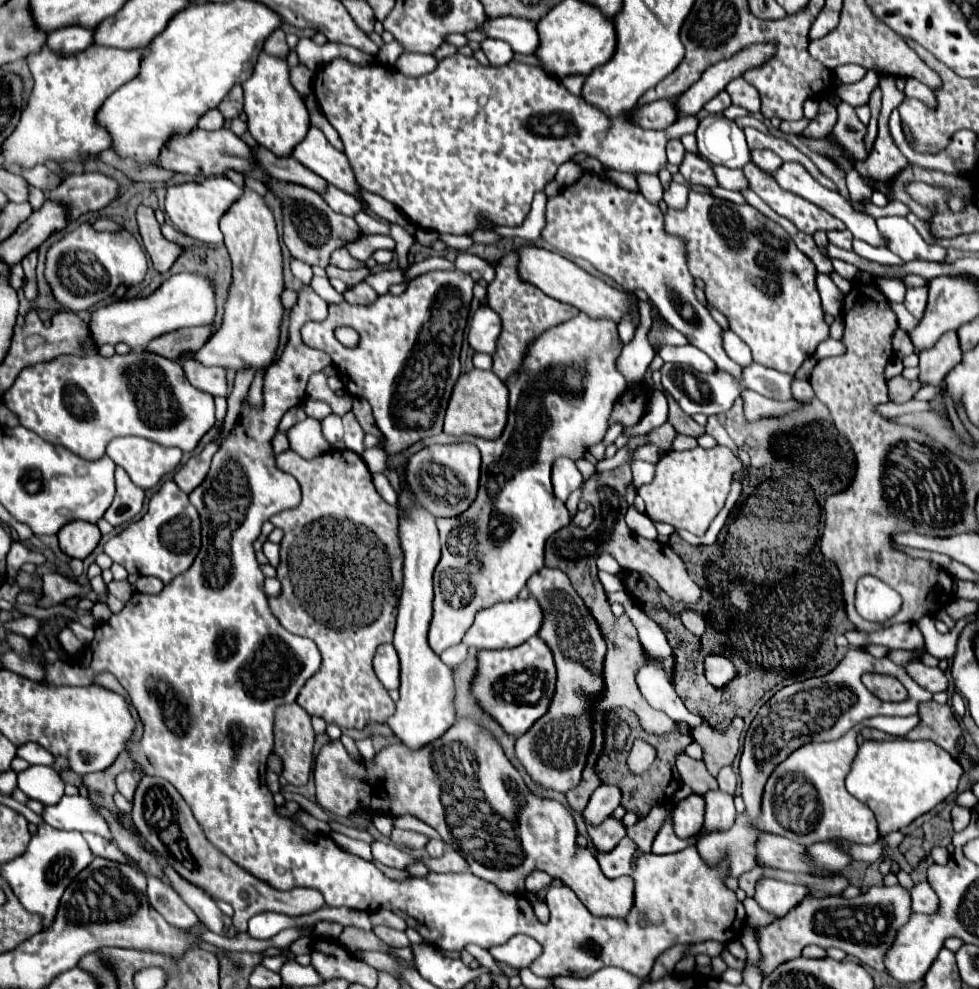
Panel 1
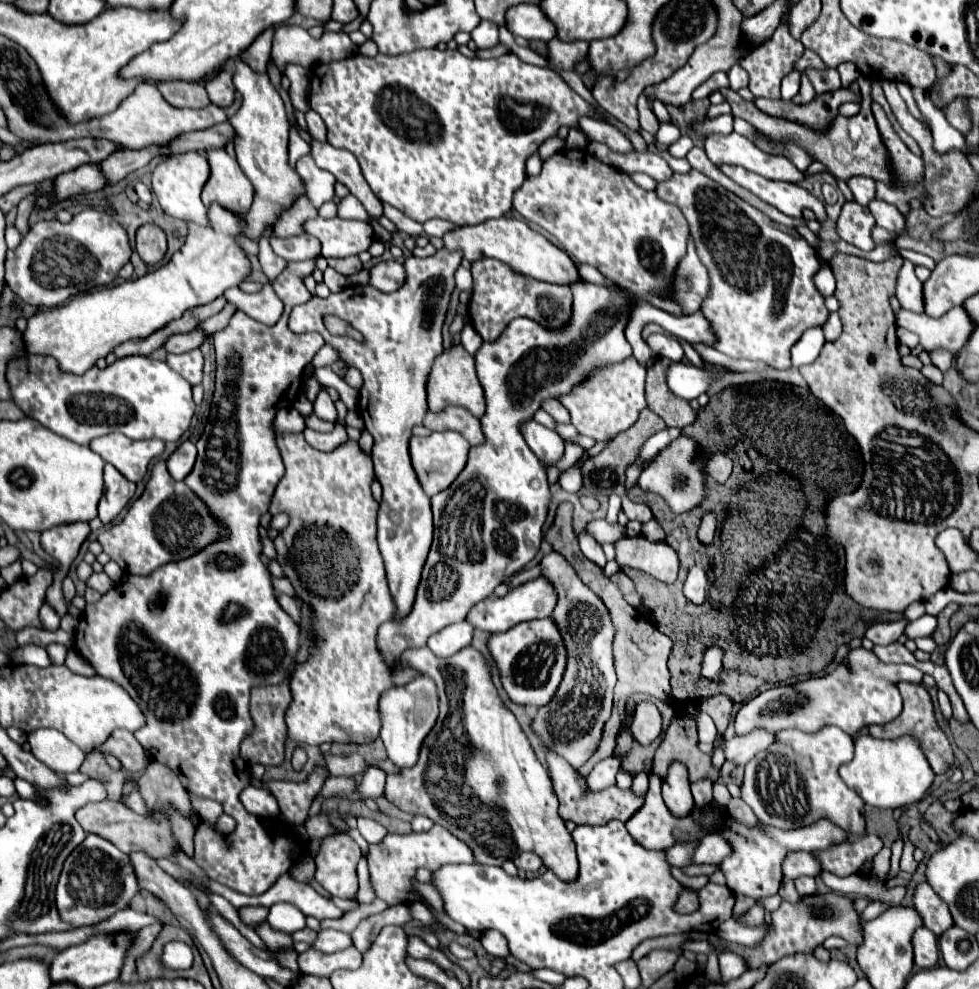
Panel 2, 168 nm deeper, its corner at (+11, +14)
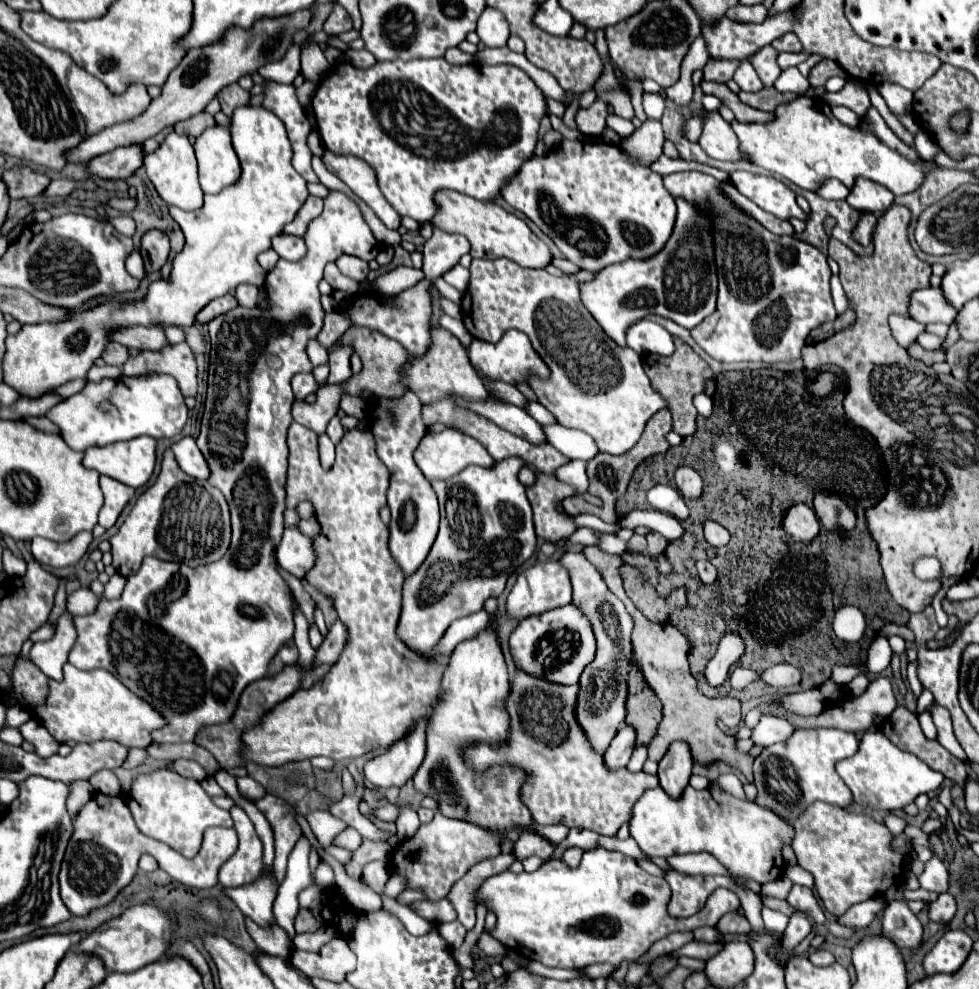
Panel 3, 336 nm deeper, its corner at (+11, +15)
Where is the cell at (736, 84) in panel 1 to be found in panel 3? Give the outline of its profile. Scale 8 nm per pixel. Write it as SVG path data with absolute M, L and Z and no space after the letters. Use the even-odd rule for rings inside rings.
M743 60L739 64L739 68L735 70L733 80L739 84L741 90L747 90L747 92L759 92L763 88L763 84L761 84L755 68L751 68L751 64L747 60Z

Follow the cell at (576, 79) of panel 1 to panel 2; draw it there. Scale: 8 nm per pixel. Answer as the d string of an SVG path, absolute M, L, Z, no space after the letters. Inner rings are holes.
M551 39L549 41L549 63L559 69L573 69L573 61L583 59L587 55L589 43L587 41L561 41L561 39Z

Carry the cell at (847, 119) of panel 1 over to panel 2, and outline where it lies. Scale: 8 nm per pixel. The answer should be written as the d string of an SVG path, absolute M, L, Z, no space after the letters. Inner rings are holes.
M835 89L829 93L821 93L817 95L811 103L807 105L795 105L793 101L767 101L763 97L755 97L753 103L757 105L757 109L761 109L767 115L773 117L783 117L783 119L791 119L791 121L799 121L809 125L815 131L821 131L827 127L827 123L837 117L839 107L847 101L859 101L859 95L853 93L851 89Z

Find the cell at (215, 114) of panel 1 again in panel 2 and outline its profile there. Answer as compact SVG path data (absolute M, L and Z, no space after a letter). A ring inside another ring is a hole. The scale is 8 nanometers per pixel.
M159 81L157 89L165 97L169 105L175 107L205 107L209 105L209 97L203 85L197 83L181 83L181 81Z

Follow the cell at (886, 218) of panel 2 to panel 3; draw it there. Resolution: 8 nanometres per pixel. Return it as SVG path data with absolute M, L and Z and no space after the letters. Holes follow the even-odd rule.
M857 180L855 188L851 188L849 196L845 198L849 206L855 210L865 210L865 212L883 212L891 206L893 194L883 188L881 184L875 184L871 180Z

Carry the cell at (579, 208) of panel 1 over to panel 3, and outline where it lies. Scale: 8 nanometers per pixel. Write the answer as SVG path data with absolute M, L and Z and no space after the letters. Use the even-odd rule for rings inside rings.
M563 140L543 158L527 160L519 170L519 176L515 176L515 180L503 188L501 196L505 202L509 202L509 206L533 220L573 264L589 272L599 272L609 264L625 262L629 258L653 258L671 238L677 216L675 200L665 190L663 178L649 168L631 164L617 146L605 142L587 144Z

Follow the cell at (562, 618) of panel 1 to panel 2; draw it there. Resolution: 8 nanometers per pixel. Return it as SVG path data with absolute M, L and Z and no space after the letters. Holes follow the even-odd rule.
M549 553L541 561L543 575L555 585L559 601L551 617L555 619L567 647L567 671L553 697L553 701L537 711L533 719L533 731L539 735L547 749L563 755L575 769L587 763L595 753L603 727L611 717L613 709L613 687L617 683L613 665L613 637L615 625L603 605L601 597L595 595L575 573L575 569L561 557L561 553Z

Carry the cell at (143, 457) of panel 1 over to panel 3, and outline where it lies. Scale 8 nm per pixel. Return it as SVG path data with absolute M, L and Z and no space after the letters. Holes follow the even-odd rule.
M139 436L127 442L113 442L107 446L91 446L85 450L83 464L95 468L99 474L111 476L127 486L143 486L155 468L157 440Z

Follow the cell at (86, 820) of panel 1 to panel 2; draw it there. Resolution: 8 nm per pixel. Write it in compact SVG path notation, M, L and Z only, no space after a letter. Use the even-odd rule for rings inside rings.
M15 779L13 783L15 783L15 791L17 791L17 795L21 799L37 799L37 791L35 791L35 787L31 783L27 783L23 779Z

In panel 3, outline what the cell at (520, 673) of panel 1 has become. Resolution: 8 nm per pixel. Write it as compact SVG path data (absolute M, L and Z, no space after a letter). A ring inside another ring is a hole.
M567 604L563 608L545 612L543 616L521 620L509 636L509 650L517 670L553 684L571 686L579 682L583 668L591 662L591 656L595 656L595 638L587 618L573 604Z

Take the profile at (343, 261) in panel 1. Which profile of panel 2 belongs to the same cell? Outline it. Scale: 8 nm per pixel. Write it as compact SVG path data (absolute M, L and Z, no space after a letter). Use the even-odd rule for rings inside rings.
M303 235L303 237L271 237L271 245L273 251L283 257L285 261L305 261L305 259L313 259L319 255L319 241L311 235Z

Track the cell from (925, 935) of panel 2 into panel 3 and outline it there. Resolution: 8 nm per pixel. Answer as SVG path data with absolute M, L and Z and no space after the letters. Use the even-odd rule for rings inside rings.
M889 902L883 918L883 932L895 940L899 948L919 950L923 946L923 926L905 902Z

